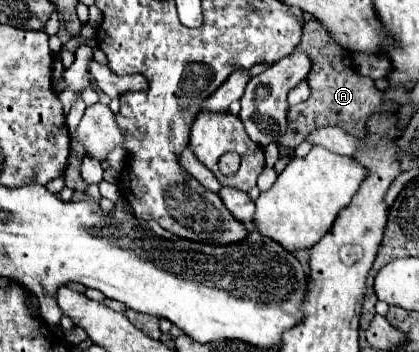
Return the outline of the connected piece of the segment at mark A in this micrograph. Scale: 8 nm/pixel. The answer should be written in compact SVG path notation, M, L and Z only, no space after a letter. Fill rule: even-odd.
M311 20L303 26L303 38L297 44L299 52L305 52L311 58L311 70L307 76L307 82L311 86L311 96L303 104L291 106L287 114L287 134L283 140L279 140L285 148L297 148L311 132L323 126L339 126L347 134L363 138L365 136L365 122L373 112L379 110L397 110L399 106L395 102L383 100L383 92L373 86L373 80L367 80L365 76L359 76L351 64L351 56L345 48L339 48L329 36L329 32L323 28L323 24L317 24L317 20ZM345 54L347 54L347 68L345 68Z

